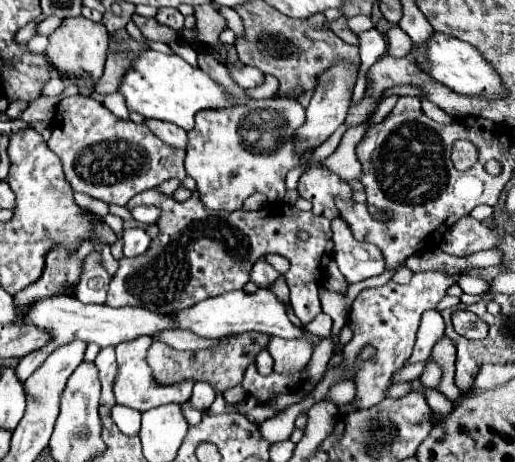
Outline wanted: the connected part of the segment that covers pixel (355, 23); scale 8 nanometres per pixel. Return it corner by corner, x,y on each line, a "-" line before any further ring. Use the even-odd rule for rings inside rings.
354,16
354,18
350,18
348,20
348,26
356,32
356,34
360,34
360,32
364,32
364,30
370,30
370,28
374,28
374,22
372,22
372,16

